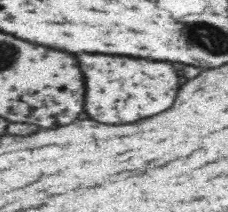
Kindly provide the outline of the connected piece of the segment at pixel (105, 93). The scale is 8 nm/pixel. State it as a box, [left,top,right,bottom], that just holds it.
[76,55,180,123]

